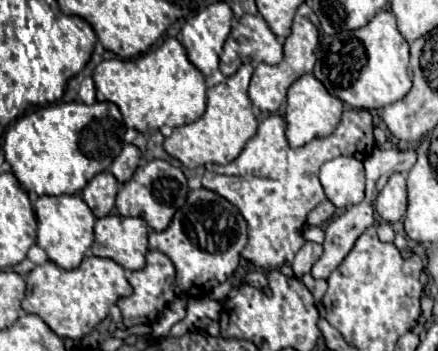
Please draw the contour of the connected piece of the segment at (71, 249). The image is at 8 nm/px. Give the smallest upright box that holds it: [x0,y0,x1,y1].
[35,194,95,270]

